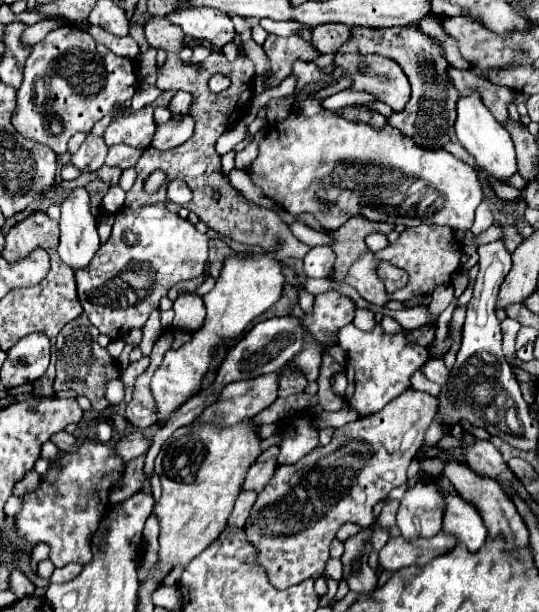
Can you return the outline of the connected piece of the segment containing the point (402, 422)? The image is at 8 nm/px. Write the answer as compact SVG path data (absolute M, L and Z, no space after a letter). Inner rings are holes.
M407 388L403 394L393 398L381 412L375 412L373 416L365 416L365 420L359 418L335 430L331 442L325 448L317 448L317 452L313 450L309 456L305 456L305 460L299 460L293 466L277 468L275 478L259 492L259 498L253 504L251 516L245 524L247 536L253 540L253 544L257 544L261 552L259 560L261 564L265 564L269 572L269 580L275 588L283 590L315 574L321 574L329 560L329 544L345 522L357 522L359 526L371 526L375 522L373 506L379 500L387 498L387 494L393 488L407 482L409 462L419 452L423 436L429 424L435 420L437 410L439 410L437 396L431 396L429 392ZM315 454L321 454L321 458L329 454L329 462L315 464L317 462Z

